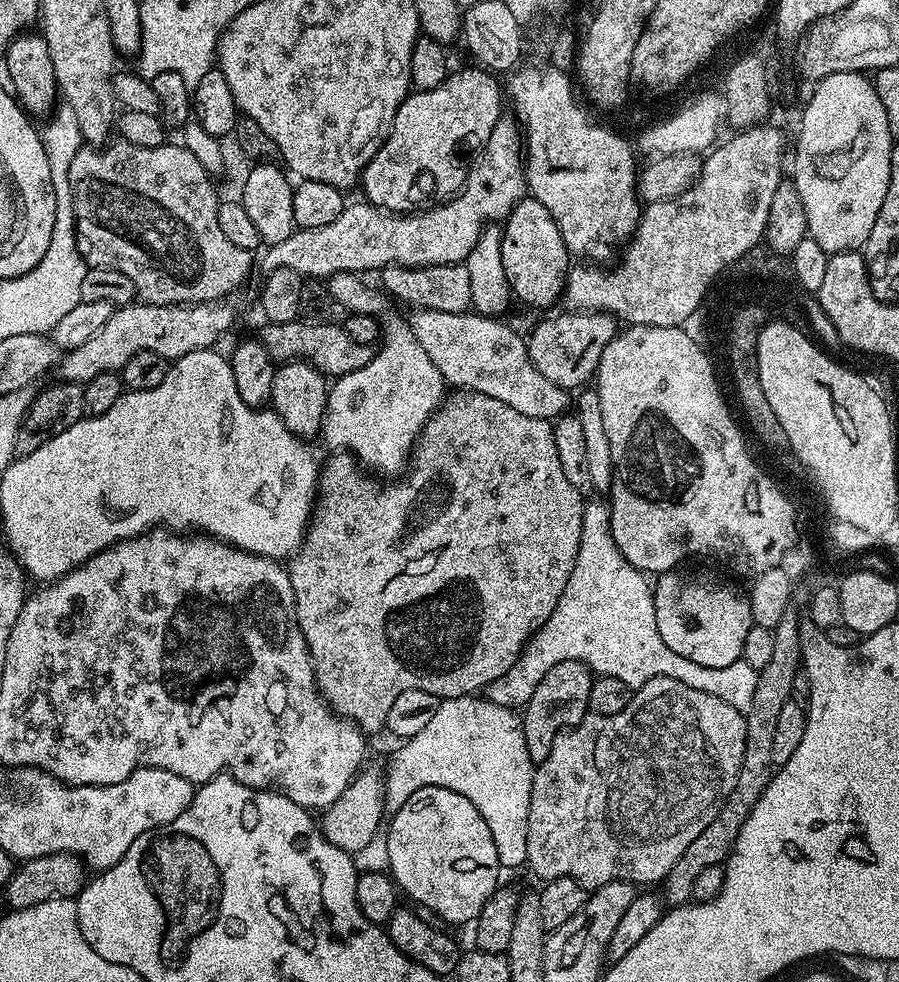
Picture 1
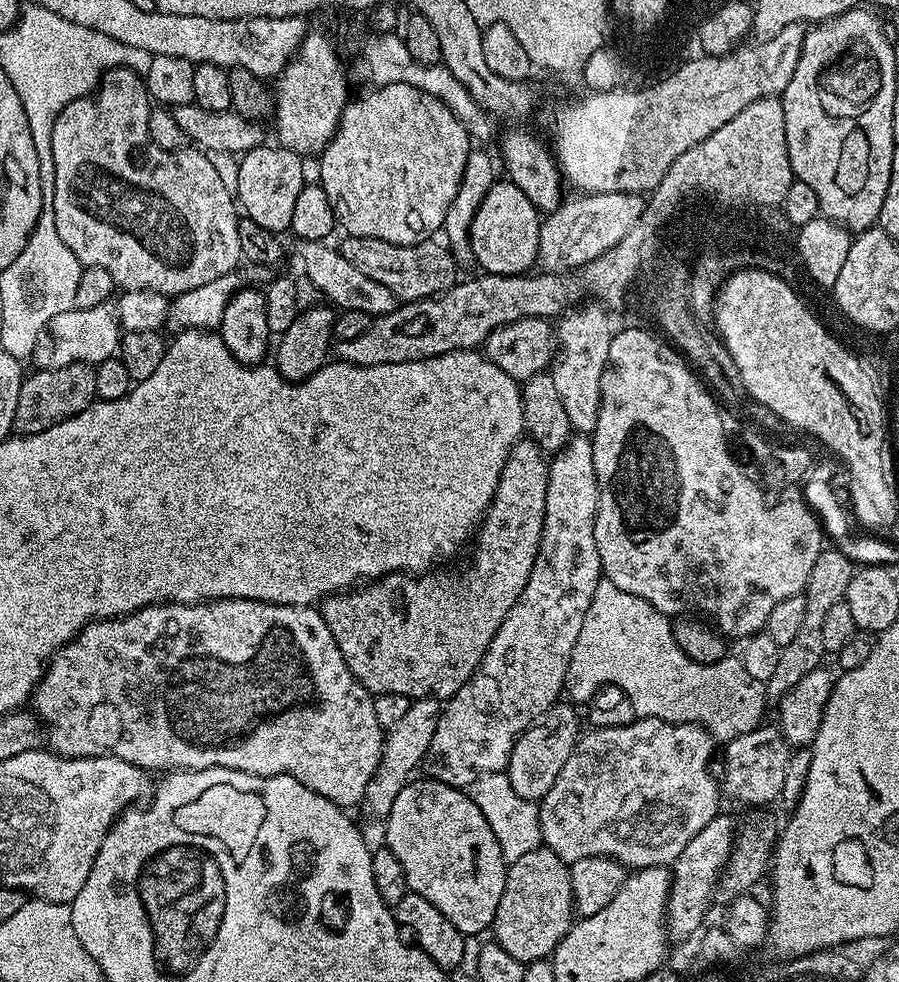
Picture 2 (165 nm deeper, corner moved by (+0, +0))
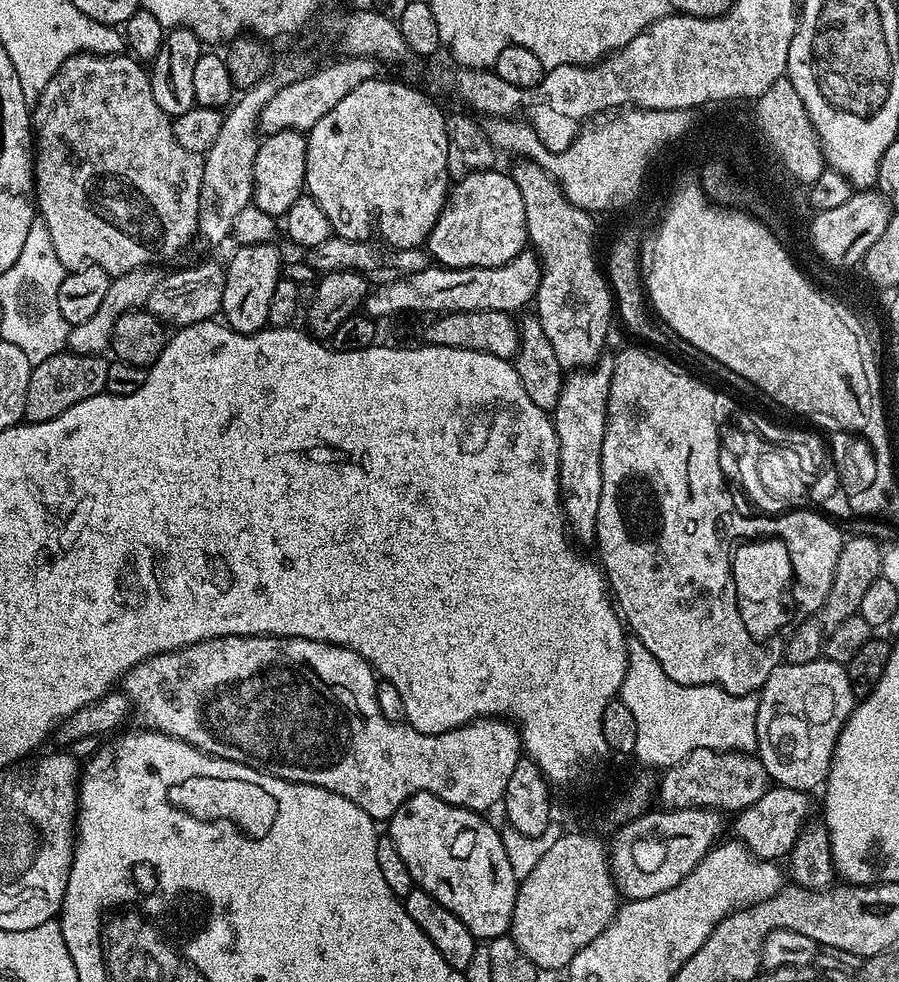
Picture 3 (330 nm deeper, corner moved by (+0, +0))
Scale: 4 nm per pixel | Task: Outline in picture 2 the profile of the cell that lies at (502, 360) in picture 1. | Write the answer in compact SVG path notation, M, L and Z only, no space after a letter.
M299 240L295 246L304 266L303 275L310 278L314 286L322 290L325 299L337 309L359 310L375 318L382 314L392 313L398 307L398 301L392 290L367 277L362 270L355 269L346 258L342 258L339 249L330 248L327 243L316 240Z

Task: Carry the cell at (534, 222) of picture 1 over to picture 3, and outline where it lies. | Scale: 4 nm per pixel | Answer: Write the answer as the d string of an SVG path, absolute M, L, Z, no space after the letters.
M507 171L475 172L451 185L444 209L426 241L426 251L445 268L502 266L529 243L522 190Z

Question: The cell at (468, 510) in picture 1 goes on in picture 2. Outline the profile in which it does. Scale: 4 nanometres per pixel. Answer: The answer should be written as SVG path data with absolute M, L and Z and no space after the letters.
M521 438L512 447L512 453L508 456L508 461L504 463L504 469L500 475L500 481L496 487L496 493L492 499L492 504L484 518L480 522L480 527L474 533L474 543L472 548L472 565L460 572L436 572L440 570L429 570L423 574L393 574L381 576L379 580L365 583L363 586L353 587L339 594L324 597L319 605L319 612L324 616L326 626L330 626L330 634L334 634L334 642L338 642L338 650L342 650L342 658L346 658L346 666L354 679L366 689L367 692L376 696L382 694L402 694L409 698L435 698L440 702L447 702L452 699L458 690L462 690L465 682L472 679L473 674L478 671L482 658L490 646L490 642L495 638L497 630L502 626L506 614L510 614L510 606L518 602L522 590L526 590L526 582L530 582L530 574L534 570L534 562L538 558L540 549L540 539L544 529L544 515L546 514L546 486L548 485L549 461L545 453L540 451L537 444L530 438Z

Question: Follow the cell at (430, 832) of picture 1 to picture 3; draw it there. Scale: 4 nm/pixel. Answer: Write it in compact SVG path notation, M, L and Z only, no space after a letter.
M415 792L386 824L387 835L402 854L413 885L442 902L480 942L503 936L511 929L518 887L500 832L484 819L471 808L451 804L429 792Z

